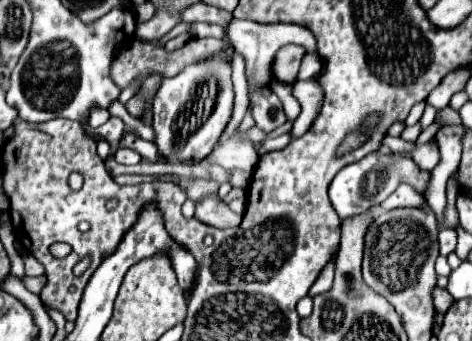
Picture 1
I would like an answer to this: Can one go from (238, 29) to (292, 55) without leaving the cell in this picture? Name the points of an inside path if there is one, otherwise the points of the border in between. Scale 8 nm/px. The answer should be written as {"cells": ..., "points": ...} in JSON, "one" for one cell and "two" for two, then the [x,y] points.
{"cells":"two","points":[[274,78],[272,66],[276,54],[280,51],[280,48],[283,48],[284,46],[290,44],[295,44],[304,47],[307,53]]}

